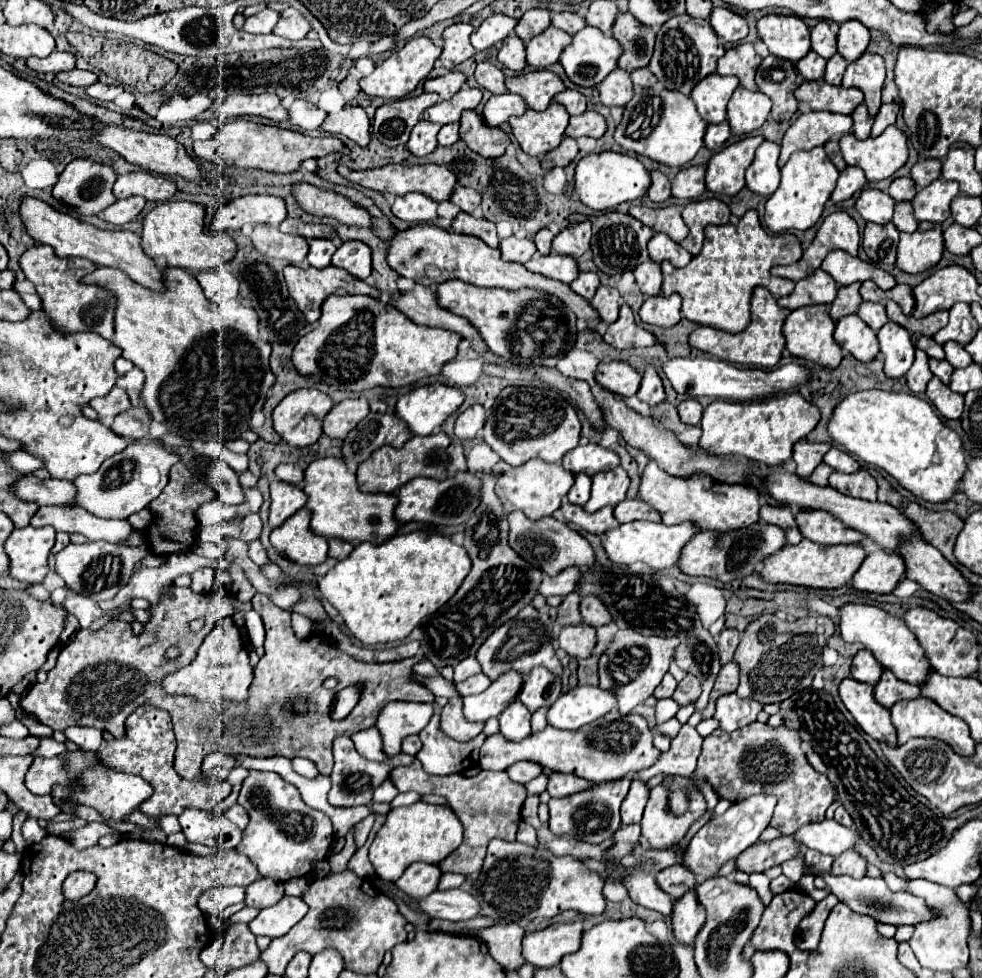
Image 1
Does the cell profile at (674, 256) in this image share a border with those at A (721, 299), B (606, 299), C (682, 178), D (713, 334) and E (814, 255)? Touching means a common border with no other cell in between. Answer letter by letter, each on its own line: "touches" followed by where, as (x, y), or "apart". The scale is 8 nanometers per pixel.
A: touches (674, 265)
B: apart
C: apart
D: apart
E: apart

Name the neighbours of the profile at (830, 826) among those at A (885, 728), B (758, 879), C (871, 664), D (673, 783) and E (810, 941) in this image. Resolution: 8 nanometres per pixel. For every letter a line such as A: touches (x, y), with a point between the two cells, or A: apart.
A: apart
B: apart
C: apart
D: touches (809, 823)
E: apart

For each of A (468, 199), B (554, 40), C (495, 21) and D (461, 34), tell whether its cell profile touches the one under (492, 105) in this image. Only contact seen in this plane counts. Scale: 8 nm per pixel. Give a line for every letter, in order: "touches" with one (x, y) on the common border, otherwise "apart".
A: apart
B: apart
C: apart
D: apart

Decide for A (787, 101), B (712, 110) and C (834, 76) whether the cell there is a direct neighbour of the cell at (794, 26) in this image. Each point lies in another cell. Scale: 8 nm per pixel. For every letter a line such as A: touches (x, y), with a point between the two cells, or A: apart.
A: touches (782, 58)
B: apart
C: apart

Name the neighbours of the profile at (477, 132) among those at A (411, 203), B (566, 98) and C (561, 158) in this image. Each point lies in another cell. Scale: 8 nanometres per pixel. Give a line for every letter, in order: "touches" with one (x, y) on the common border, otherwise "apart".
A: apart
B: apart
C: apart

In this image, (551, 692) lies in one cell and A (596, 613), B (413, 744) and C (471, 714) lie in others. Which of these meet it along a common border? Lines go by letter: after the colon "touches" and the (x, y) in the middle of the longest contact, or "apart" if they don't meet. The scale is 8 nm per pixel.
A: apart
B: apart
C: touches (521, 687)

